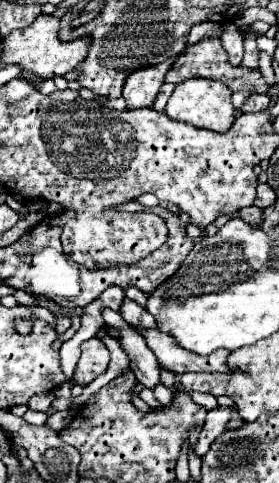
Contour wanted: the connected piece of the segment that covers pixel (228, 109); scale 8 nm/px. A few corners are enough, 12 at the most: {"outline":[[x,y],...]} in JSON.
{"outline":[[220,81],[176,85],[166,115],[226,133],[232,91]]}

